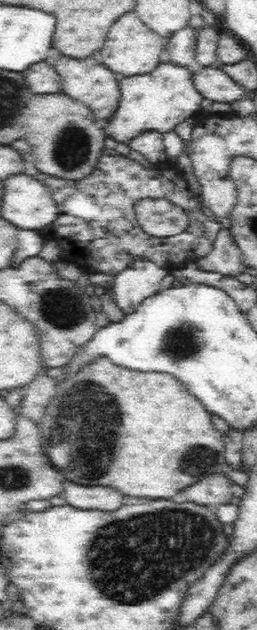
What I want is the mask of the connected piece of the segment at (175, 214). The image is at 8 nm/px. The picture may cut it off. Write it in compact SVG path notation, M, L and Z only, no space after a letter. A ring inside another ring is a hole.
M165 197L138 200L134 204L134 218L140 228L154 238L180 235L191 223L186 211Z

